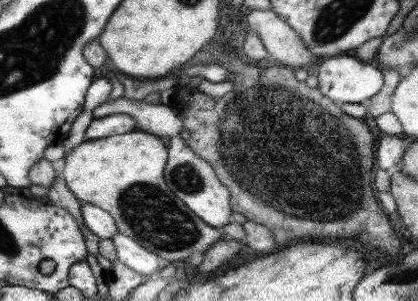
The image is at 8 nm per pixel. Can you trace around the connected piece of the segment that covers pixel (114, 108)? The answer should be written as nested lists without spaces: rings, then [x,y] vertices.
[[[122,96],[98,105],[92,111],[92,118],[106,117],[115,113],[126,113],[134,119],[135,129],[155,135],[163,140],[178,135],[182,122],[174,106],[145,103]]]

